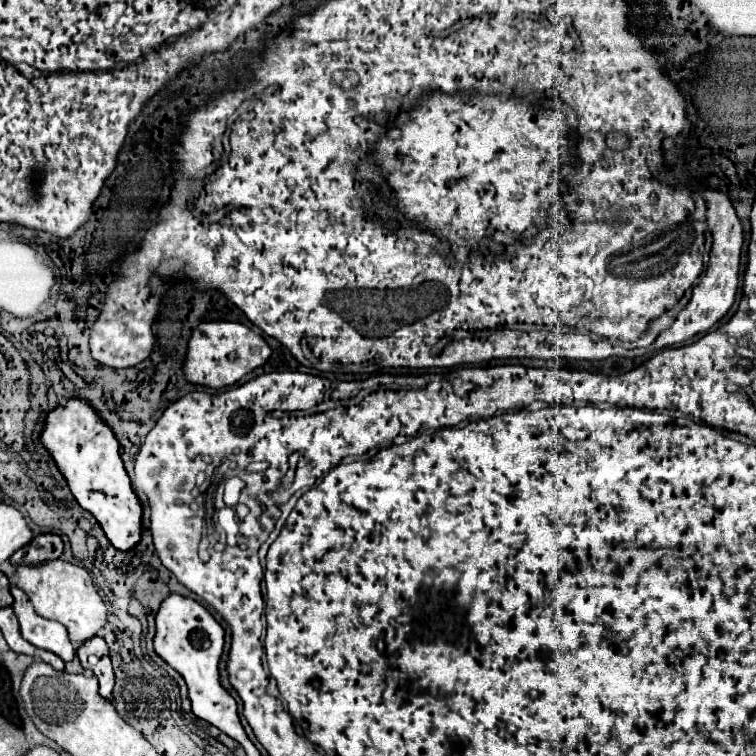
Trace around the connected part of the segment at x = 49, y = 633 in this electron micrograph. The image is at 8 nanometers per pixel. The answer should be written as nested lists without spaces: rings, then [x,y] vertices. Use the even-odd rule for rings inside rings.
[[[11,586],[11,594],[15,598],[13,610],[15,610],[15,616],[19,618],[21,636],[27,642],[35,644],[37,648],[45,648],[45,650],[57,654],[63,662],[71,662],[75,656],[75,650],[67,636],[65,626],[59,622],[53,622],[53,620],[45,620],[39,614],[35,614],[27,594],[21,588]]]

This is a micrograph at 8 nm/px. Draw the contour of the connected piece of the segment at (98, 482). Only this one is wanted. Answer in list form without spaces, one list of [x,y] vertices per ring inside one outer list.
[[[71,398],[65,402],[65,406],[49,412],[43,444],[55,458],[57,468],[65,476],[79,506],[97,518],[109,542],[121,552],[133,550],[141,540],[143,506],[123,468],[119,442],[115,440],[111,428],[91,408],[91,404]]]

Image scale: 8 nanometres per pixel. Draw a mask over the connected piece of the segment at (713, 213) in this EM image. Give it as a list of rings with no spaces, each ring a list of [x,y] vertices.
[[[714,190],[705,191],[703,195],[708,207],[706,225],[713,238],[707,274],[701,280],[701,284],[695,286],[691,302],[679,312],[673,326],[669,326],[667,330],[663,330],[659,334],[659,338],[655,342],[657,350],[675,346],[675,344],[683,344],[683,342],[711,330],[731,310],[737,296],[737,288],[739,288],[738,272],[739,266],[741,266],[741,248],[743,248],[743,226],[741,226],[737,214],[735,214],[735,208],[733,208],[731,200],[726,195]]]

